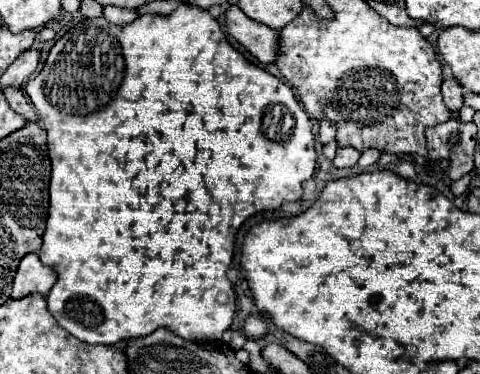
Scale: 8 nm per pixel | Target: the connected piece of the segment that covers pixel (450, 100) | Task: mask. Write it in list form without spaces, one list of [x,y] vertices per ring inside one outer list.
[[[447,75],[443,85],[441,85],[441,93],[445,99],[445,105],[457,113],[463,107],[463,87],[459,85],[459,81],[453,75]]]

